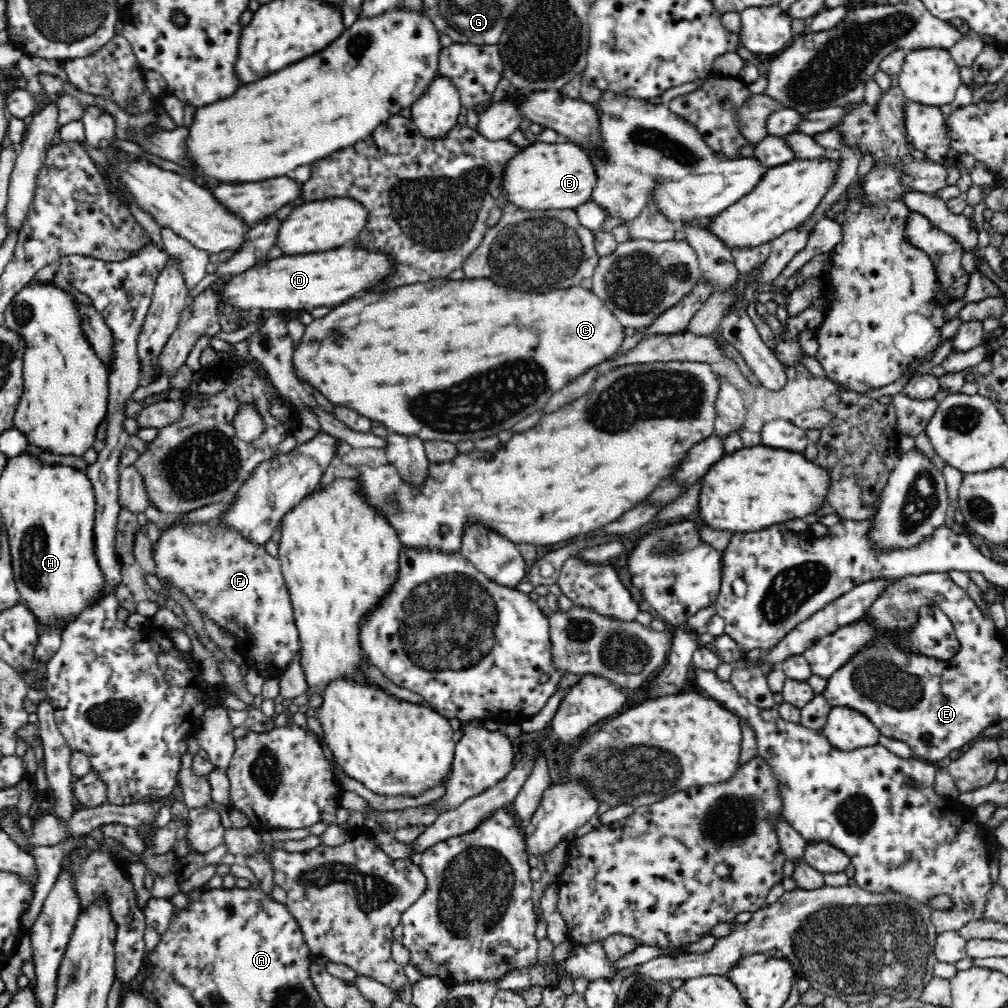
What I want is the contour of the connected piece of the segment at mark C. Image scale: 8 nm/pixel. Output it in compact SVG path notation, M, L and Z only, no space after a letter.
M449 278L443 279L434 279L432 282L418 282L418 284L410 284L410 286L398 286L396 290L392 290L392 292L388 292L386 296L382 296L380 300L376 300L376 294L372 292L372 294L362 294L360 298L352 298L350 302L346 302L346 304L342 304L342 306L338 306L338 308L334 308L330 314L326 314L324 318L318 318L318 320L314 320L312 324L308 324L306 326L306 332L304 332L304 338L302 338L302 342L300 342L300 346L295 346L293 353L293 366L296 372L296 377L300 379L300 382L306 381L308 384L312 384L314 388L318 388L322 395L328 399L330 402L334 402L334 407L338 406L348 406L351 410L354 410L363 417L369 418L370 420L376 420L383 423L383 426L386 427L392 433L398 433L403 435L413 435L414 437L421 438L423 441L426 440L438 440L438 441L446 441L457 443L460 440L471 440L475 442L475 440L480 440L480 438L488 438L488 436L494 436L494 434L500 434L500 432L504 432L506 429L511 429L515 424L518 424L520 420L526 418L528 414L534 414L534 410L540 410L548 400L550 400L550 396L554 394L554 392L558 392L558 390L562 390L566 384L570 384L574 378L578 378L578 376L582 376L584 372L588 372L590 368L594 369L594 366L598 366L598 364L602 365L604 362L613 359L613 357L620 352L620 348L623 346L625 342L625 327L618 321L616 315L606 305L602 302L602 299L598 298L598 295L594 294L594 291L590 289L584 289L580 286L570 286L568 290L554 290L554 292L550 292L550 294L526 294L526 292L518 292L518 290L512 290L512 288L504 288L504 286L498 286L498 284L494 284L492 280L488 280L488 278L476 278L476 280L452 280Z

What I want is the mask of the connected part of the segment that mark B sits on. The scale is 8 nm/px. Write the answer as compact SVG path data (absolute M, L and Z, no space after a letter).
M567 139L556 143L533 142L508 160L502 185L508 202L524 210L564 210L582 206L592 198L598 182L590 155Z

